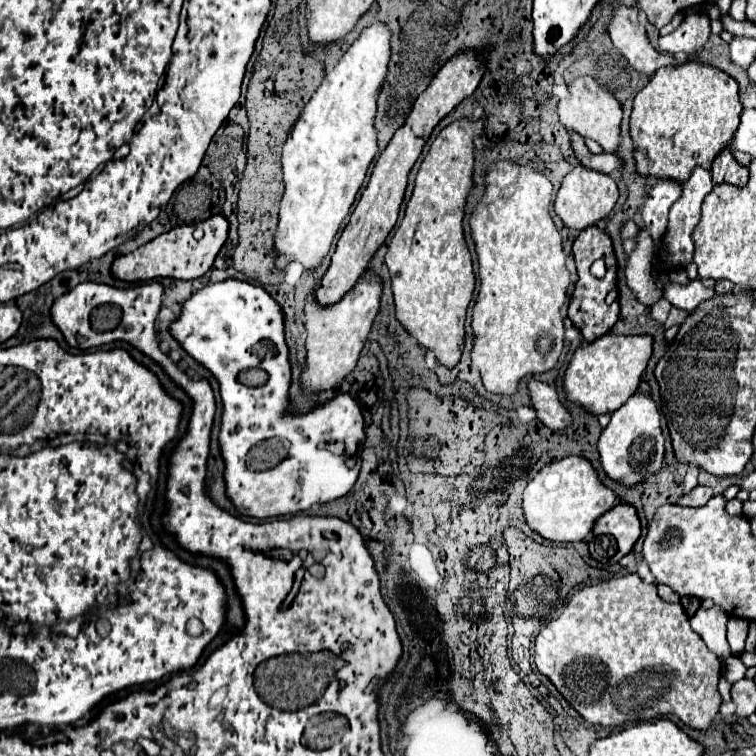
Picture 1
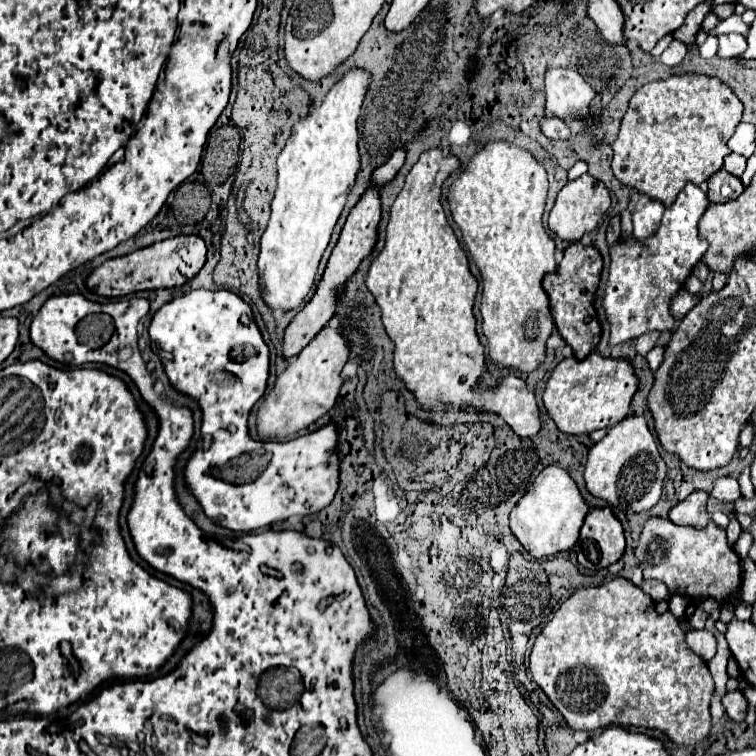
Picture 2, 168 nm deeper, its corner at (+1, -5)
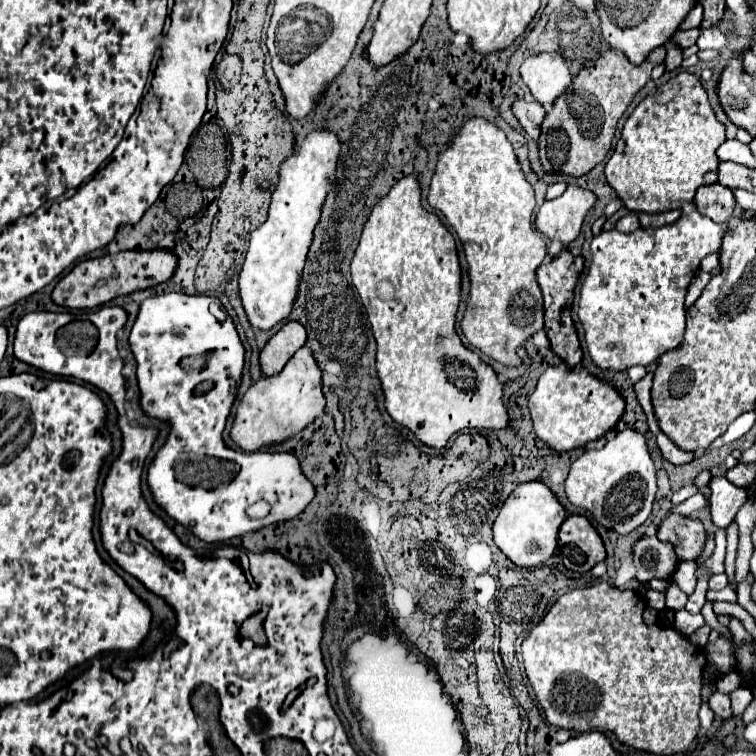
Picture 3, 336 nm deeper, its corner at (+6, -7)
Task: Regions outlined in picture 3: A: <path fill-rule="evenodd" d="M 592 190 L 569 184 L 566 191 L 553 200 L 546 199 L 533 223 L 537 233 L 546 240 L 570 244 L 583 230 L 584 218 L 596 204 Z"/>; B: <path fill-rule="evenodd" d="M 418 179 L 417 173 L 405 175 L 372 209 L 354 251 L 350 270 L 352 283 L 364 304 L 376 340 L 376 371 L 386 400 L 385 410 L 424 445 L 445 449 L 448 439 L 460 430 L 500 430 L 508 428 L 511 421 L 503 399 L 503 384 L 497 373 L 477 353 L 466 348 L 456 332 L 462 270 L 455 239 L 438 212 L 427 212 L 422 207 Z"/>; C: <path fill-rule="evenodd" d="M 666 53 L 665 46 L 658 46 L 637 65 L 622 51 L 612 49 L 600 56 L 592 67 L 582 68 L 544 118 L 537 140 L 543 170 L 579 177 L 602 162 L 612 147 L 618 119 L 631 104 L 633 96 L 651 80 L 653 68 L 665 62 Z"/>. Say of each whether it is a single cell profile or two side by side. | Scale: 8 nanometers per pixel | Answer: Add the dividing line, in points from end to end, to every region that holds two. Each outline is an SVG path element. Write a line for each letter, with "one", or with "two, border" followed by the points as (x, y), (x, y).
A: one
B: one
C: one

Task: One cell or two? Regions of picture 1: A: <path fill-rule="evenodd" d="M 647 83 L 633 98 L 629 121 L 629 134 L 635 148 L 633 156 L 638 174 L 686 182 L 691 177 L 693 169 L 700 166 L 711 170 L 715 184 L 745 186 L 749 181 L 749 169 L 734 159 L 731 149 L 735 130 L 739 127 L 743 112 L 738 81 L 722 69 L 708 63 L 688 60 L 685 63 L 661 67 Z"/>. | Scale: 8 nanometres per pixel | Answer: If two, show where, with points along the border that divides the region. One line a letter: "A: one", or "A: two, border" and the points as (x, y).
A: two, border (731, 144), (729, 143), (713, 159), (711, 169)

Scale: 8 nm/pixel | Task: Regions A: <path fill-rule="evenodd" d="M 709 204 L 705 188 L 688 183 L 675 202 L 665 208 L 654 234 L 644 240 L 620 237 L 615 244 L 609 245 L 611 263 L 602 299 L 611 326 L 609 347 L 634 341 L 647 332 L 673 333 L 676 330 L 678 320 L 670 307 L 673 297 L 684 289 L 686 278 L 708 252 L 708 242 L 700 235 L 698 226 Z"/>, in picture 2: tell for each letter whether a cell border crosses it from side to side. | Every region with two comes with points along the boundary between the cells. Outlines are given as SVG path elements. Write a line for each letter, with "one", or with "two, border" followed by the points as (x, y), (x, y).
A: one

